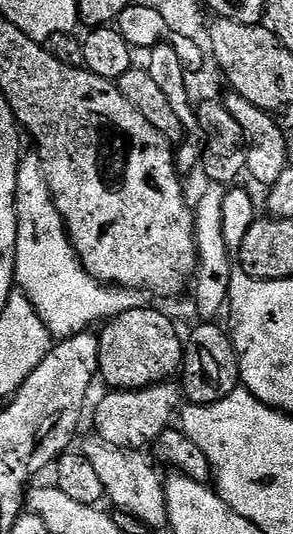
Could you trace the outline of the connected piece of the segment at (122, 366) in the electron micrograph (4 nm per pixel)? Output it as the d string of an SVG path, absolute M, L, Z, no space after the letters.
M140 305L121 313L110 320L98 332L99 336L99 374L105 377L111 389L116 391L140 391L158 383L174 380L179 366L183 363L183 339L179 336L176 320L162 310L154 311L151 307Z

